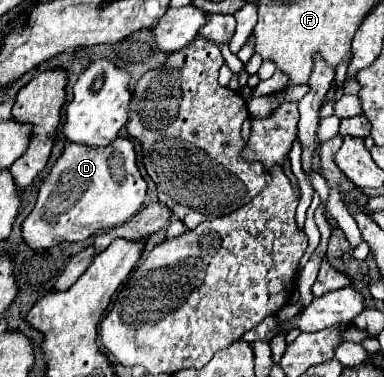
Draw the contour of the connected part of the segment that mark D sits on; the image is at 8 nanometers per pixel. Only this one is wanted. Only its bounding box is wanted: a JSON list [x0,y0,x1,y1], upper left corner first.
[23,136,147,248]

